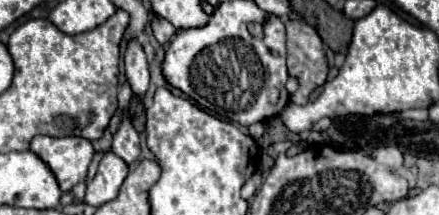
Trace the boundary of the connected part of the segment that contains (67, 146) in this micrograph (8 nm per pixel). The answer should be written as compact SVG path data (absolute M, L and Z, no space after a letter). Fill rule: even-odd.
M37 135L31 141L31 151L39 155L55 173L63 193L85 179L89 163L95 155L91 141L83 137L47 137Z

